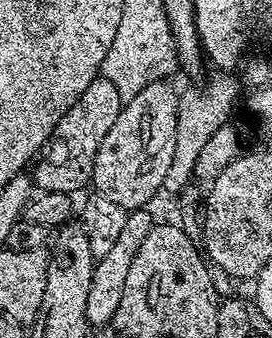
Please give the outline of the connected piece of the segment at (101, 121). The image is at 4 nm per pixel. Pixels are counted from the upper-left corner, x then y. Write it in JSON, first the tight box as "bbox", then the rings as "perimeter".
{"bbox":[46,75,124,183],"perimeter":[[[99,75],[92,79],[92,83],[88,83],[84,95],[80,95],[80,99],[72,103],[60,123],[56,123],[46,147],[46,155],[56,159],[57,165],[64,168],[61,170],[68,172],[71,181],[78,183],[81,182],[81,177],[93,178],[96,151],[100,151],[104,135],[112,131],[112,123],[116,123],[116,115],[120,115],[123,104],[124,98],[120,91],[116,91],[116,86],[106,77]]]}

